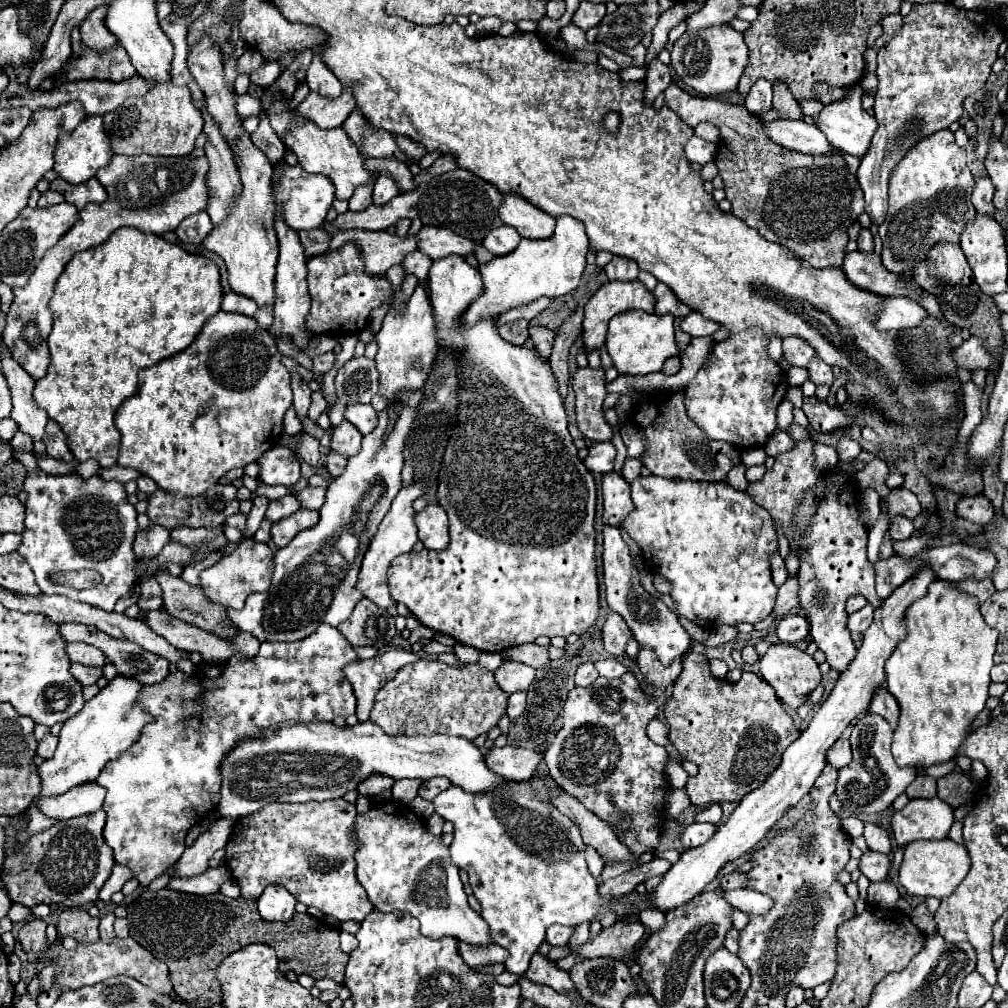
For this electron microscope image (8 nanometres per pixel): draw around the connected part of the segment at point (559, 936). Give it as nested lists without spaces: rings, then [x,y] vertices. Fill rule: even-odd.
[[[555,924],[555,926],[549,926],[549,928],[547,928],[547,938],[545,938],[545,940],[547,940],[549,944],[553,944],[553,946],[563,946],[563,944],[569,942],[571,934],[573,934],[573,928]]]

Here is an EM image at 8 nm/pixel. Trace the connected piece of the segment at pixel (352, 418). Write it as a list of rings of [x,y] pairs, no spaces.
[[[355,404],[347,406],[345,420],[349,420],[361,434],[369,434],[377,426],[377,412],[371,404]]]

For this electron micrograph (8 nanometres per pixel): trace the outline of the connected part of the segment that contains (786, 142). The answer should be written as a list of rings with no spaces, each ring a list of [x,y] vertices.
[[[759,118],[767,136],[785,148],[805,152],[805,154],[825,154],[831,150],[827,138],[817,126],[809,126],[803,120],[773,120],[765,122]]]

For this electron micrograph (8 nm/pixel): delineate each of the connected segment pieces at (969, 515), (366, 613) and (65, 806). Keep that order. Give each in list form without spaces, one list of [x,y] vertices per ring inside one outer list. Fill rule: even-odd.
[[[979,494],[979,496],[971,496],[971,498],[961,498],[957,504],[957,514],[969,522],[985,526],[989,522],[989,518],[993,518],[995,508],[991,508],[991,502],[987,502],[987,498],[983,494]]]
[[[361,598],[353,614],[337,626],[351,646],[385,648],[395,636],[395,618],[377,608],[371,600]]]
[[[87,782],[67,790],[67,794],[39,798],[35,800],[35,806],[39,806],[45,816],[51,816],[55,820],[69,820],[99,810],[103,806],[103,798],[105,790],[95,782]]]

